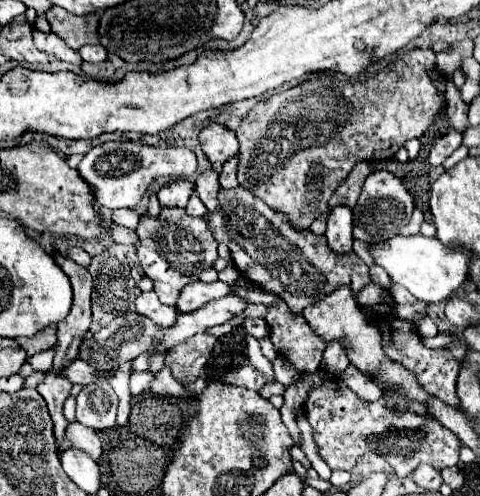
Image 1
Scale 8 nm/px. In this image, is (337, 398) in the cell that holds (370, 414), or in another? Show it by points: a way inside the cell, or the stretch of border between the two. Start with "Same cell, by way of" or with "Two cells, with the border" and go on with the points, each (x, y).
Same cell, by way of (354, 404)

